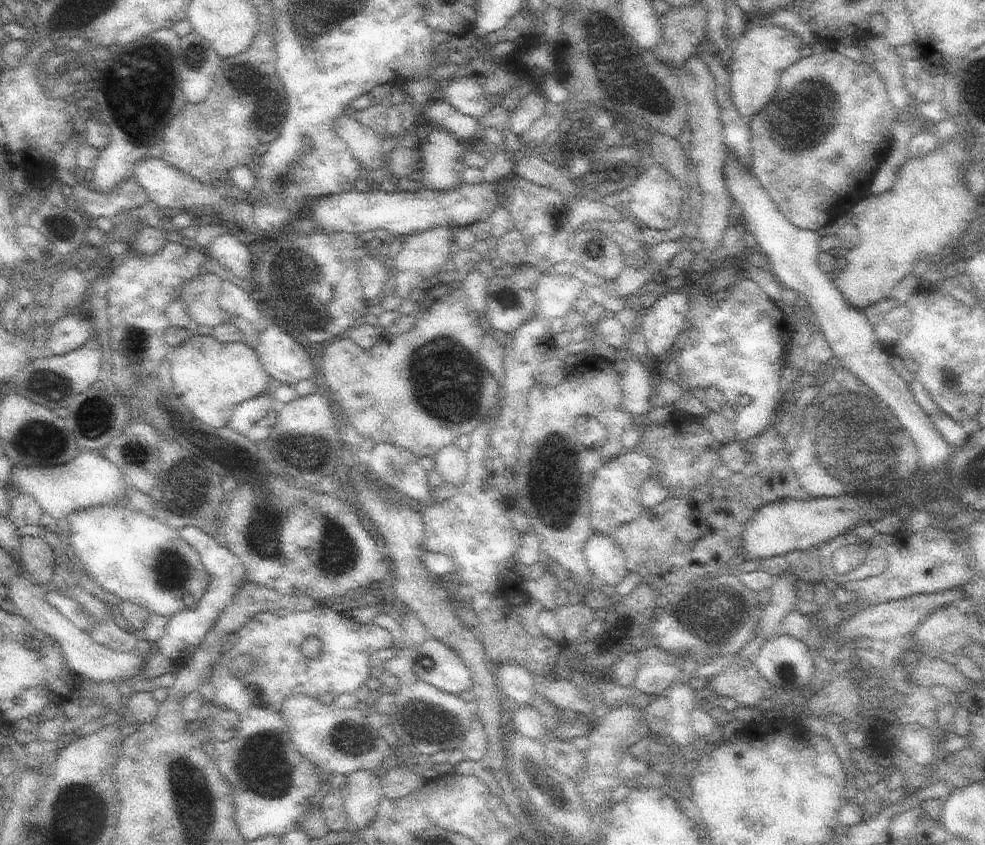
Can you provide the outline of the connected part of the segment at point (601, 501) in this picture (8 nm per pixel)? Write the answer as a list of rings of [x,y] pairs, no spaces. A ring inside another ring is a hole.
[[[627,450],[625,454],[613,458],[611,462],[603,464],[591,484],[589,484],[589,502],[591,502],[591,526],[595,530],[595,534],[603,534],[603,536],[613,536],[613,528],[619,528],[621,524],[629,524],[633,520],[639,520],[639,516],[643,514],[645,506],[641,500],[641,486],[643,482],[647,482],[651,478],[655,460],[647,458],[643,452],[631,452]]]

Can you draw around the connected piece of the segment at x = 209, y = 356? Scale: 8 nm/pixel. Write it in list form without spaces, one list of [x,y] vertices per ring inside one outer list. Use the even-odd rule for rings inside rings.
[[[195,332],[179,348],[173,348],[167,360],[171,366],[173,394],[199,422],[217,430],[229,424],[233,410],[239,404],[273,390],[273,380],[261,366],[255,348],[249,348],[243,340],[221,344],[213,336],[199,336]]]

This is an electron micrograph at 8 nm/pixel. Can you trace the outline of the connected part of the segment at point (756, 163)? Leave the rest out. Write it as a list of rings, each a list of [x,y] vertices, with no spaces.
[[[831,50],[831,52],[823,52],[823,54],[815,54],[815,56],[805,56],[803,60],[795,62],[793,66],[789,66],[779,80],[779,94],[767,104],[767,108],[763,108],[755,118],[749,120],[751,126],[751,168],[755,172],[755,176],[759,178],[761,186],[765,188],[765,192],[771,196],[771,200],[775,202],[775,206],[779,208],[779,212],[797,228],[801,230],[811,230],[811,232],[819,232],[825,226],[833,224],[837,218],[847,216],[853,208],[853,204],[861,198],[865,198],[865,194],[869,192],[869,184],[873,174],[881,168],[881,164],[889,158],[891,154],[891,144],[893,144],[893,126],[897,124],[899,114],[893,108],[893,102],[889,98],[889,92],[885,88],[885,82],[879,78],[877,70],[865,62],[853,62],[847,56]]]

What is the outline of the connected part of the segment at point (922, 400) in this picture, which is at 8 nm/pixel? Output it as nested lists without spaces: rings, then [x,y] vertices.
[[[915,378],[913,382],[909,382],[909,390],[911,390],[915,402],[921,406],[921,410],[923,410],[923,412],[929,416],[929,420],[935,424],[935,428],[939,430],[939,434],[943,436],[943,440],[945,440],[953,450],[957,450],[957,448],[969,438],[969,434],[965,434],[963,428],[961,428],[961,424],[955,422],[951,416],[947,416],[947,414],[931,400],[929,392],[925,390],[925,386],[923,386],[917,378]]]

